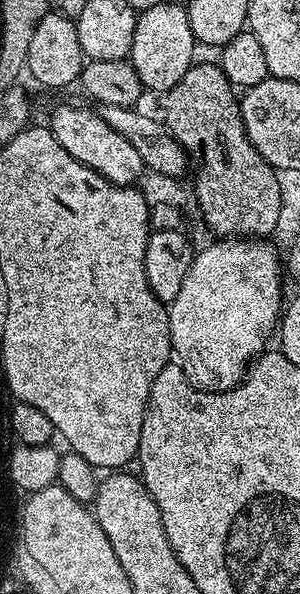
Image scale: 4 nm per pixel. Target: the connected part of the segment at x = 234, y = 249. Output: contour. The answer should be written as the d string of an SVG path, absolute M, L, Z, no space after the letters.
M222 236L195 253L176 300L168 306L172 354L192 386L219 394L244 381L250 363L267 349L266 341L279 325L284 310L282 278L284 262L280 250L278 254L270 240L262 236Z

